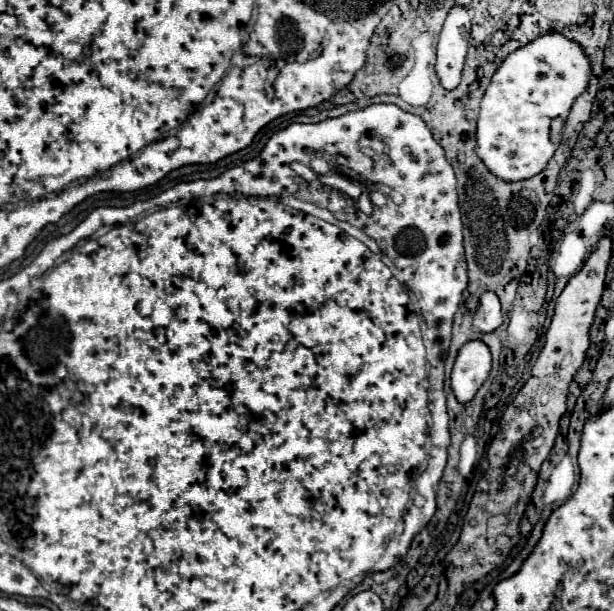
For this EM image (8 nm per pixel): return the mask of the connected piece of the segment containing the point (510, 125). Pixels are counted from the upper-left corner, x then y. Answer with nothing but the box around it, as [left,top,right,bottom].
[476,31,592,181]

